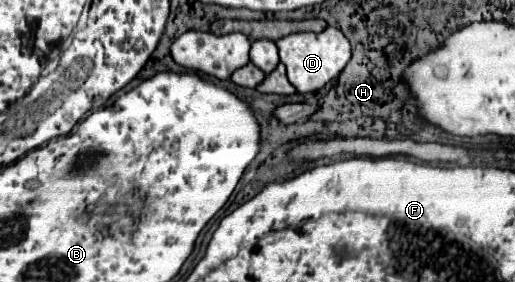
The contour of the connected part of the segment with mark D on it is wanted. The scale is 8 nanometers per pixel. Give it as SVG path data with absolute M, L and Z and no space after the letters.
M326 27L322 33L294 33L276 41L280 63L288 69L288 81L298 93L310 93L322 89L328 81L336 79L350 61L350 43L336 27Z

